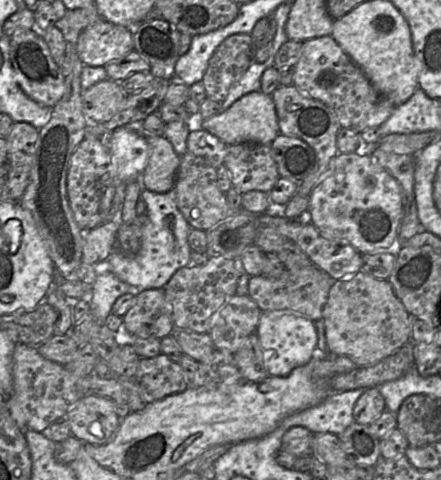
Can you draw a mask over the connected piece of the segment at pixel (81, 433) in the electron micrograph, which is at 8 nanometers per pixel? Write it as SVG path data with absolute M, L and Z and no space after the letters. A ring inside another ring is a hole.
M88 395L75 403L66 417L71 435L83 443L103 445L116 434L121 419L113 402L104 396Z

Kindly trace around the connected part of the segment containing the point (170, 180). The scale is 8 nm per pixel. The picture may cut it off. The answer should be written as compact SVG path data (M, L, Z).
M164 136L146 138L149 158L143 172L144 187L156 193L166 193L175 186L180 165L179 156Z

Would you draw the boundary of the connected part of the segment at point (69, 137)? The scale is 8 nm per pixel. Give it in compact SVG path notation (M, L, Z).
M94 4L86 8L67 10L64 17L56 23L56 27L61 31L66 42L65 55L69 56L72 61L72 71L65 77L65 93L52 108L49 122L39 130L33 166L20 200L22 207L31 213L54 265L69 282L79 280L78 270L82 263L85 232L75 221L69 205L67 174L71 156L87 136L87 125L91 121L82 111L80 82L84 64L78 56L76 45L82 32L100 18L102 17Z

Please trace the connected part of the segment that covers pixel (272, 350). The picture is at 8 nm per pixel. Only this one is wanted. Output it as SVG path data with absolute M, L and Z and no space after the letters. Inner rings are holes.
M291 310L262 311L256 334L263 350L265 367L272 376L288 376L293 369L307 364L317 354L315 322Z

